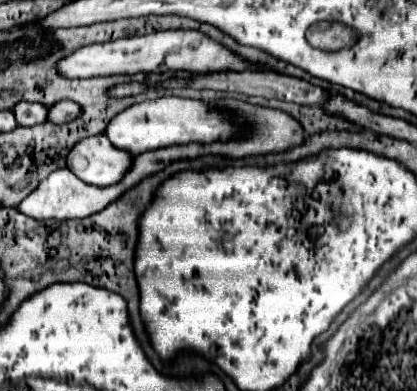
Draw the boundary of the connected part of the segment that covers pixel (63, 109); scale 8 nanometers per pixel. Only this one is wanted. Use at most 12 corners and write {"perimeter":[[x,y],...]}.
{"perimeter":[[58,101],[50,107],[48,121],[68,123],[82,113],[74,101]]}

